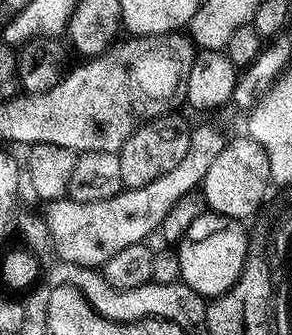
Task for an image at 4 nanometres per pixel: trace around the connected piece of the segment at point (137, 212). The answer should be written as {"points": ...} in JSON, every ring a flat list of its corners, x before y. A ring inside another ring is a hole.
{"points":[[209,125,190,128,187,155,183,155,183,160,171,167,167,175,159,175,155,183,147,183,147,187,138,189,122,188,111,199,99,199,95,203,79,203,68,199,48,202,44,206,43,222,51,249,53,245,58,253,56,256,62,261,97,269,105,265,111,255,123,251,123,247,148,242,148,237,156,234,163,219,167,219,167,211,171,211,171,207,175,207,183,195,194,192,204,182,207,170,211,163,215,163,219,151,223,151,226,140,226,134]]}

